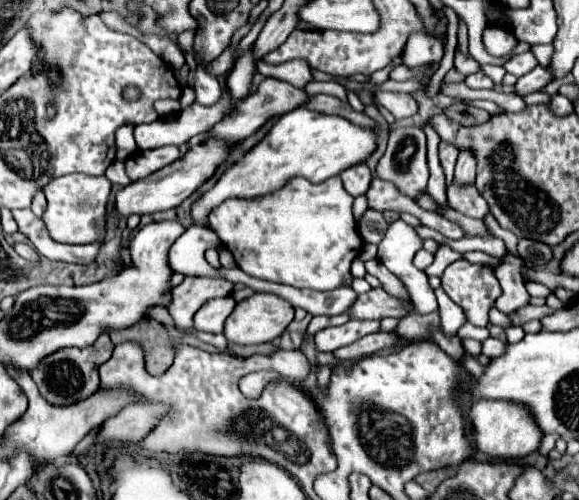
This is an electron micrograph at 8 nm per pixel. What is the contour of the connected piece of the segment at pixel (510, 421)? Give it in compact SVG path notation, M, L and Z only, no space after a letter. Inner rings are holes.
M500 400L476 402L468 412L468 422L472 424L472 438L476 450L498 460L514 460L528 456L536 452L542 438L540 428L532 424L532 416L528 416L524 408L516 408L514 404L504 404Z

